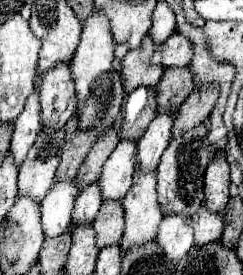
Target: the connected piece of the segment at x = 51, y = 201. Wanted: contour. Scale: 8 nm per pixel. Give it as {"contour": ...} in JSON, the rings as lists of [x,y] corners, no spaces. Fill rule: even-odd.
{"contour":[[[58,180],[42,202],[42,232],[46,238],[56,238],[70,228],[70,214],[78,196],[76,180]]]}

